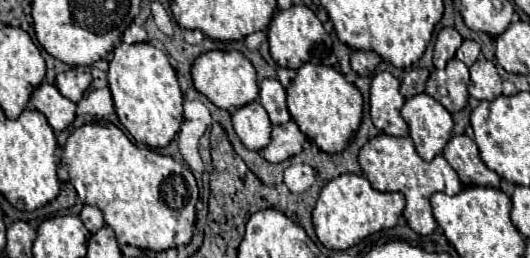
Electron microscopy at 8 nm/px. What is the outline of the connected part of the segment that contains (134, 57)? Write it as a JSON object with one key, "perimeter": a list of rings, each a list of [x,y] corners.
{"perimeter":[[[122,42],[114,50],[114,58],[108,70],[108,82],[110,82],[116,114],[122,126],[130,132],[130,136],[136,142],[146,144],[150,148],[168,146],[168,142],[178,134],[180,124],[184,120],[182,114],[184,96],[178,86],[176,72],[170,66],[168,54],[150,42],[142,42],[142,44]]]}

